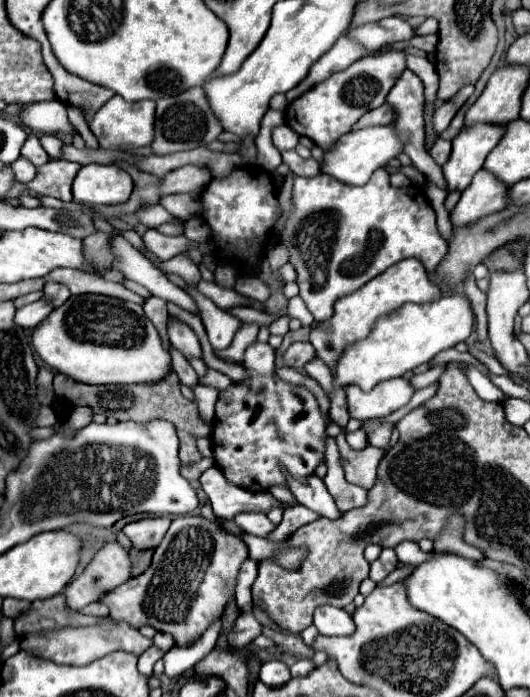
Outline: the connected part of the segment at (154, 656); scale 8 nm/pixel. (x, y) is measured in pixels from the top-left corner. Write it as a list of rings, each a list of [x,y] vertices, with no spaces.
[[[151,646],[149,650],[145,650],[141,656],[139,656],[139,672],[145,674],[145,676],[153,676],[153,664],[157,660],[161,660],[165,656],[167,650],[161,650],[157,646]]]

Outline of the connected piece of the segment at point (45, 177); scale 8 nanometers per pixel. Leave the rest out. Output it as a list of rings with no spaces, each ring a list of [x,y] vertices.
[[[47,162],[43,166],[37,168],[37,176],[35,180],[31,180],[31,184],[27,184],[27,188],[35,190],[41,196],[53,196],[65,202],[71,202],[71,184],[73,178],[77,176],[81,164],[75,162]]]

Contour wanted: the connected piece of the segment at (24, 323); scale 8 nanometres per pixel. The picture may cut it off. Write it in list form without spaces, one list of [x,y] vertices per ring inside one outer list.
[[[41,298],[33,304],[19,308],[15,314],[15,324],[19,324],[21,328],[35,328],[49,316],[51,310],[55,310],[55,306],[47,298]]]

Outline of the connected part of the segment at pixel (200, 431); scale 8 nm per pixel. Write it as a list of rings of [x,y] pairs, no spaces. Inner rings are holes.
[[[171,372],[171,376],[167,376],[167,380],[163,380],[159,384],[133,384],[133,386],[119,386],[119,384],[117,386],[113,386],[113,384],[89,386],[89,384],[81,384],[69,376],[63,376],[63,374],[55,374],[55,380],[53,380],[53,390],[55,390],[57,398],[69,402],[71,406],[89,406],[89,408],[93,408],[93,412],[105,414],[105,416],[115,416],[117,420],[133,420],[133,422],[167,420],[167,422],[171,422],[175,426],[179,442],[181,442],[181,446],[179,446],[181,464],[193,464],[193,462],[201,460],[195,440],[199,436],[211,436],[213,424],[207,424],[201,420],[197,404],[185,400],[179,386],[181,386],[181,382],[175,372]]]

